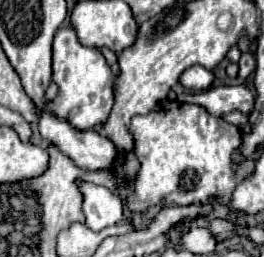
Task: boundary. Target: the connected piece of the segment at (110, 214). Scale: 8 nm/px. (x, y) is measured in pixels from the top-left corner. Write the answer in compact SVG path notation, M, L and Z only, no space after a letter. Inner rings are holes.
M80 182L80 190L84 194L84 214L86 226L90 230L100 232L120 222L124 204L118 194L112 194L108 188L88 182Z

